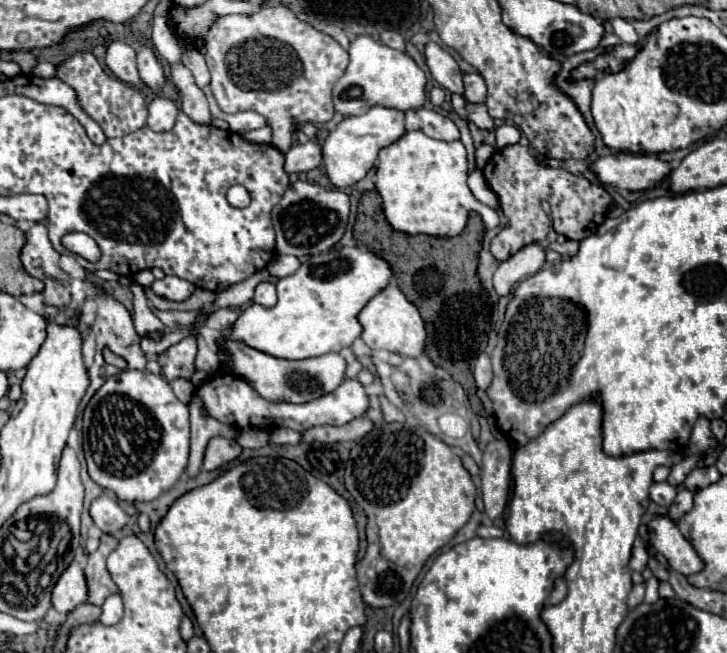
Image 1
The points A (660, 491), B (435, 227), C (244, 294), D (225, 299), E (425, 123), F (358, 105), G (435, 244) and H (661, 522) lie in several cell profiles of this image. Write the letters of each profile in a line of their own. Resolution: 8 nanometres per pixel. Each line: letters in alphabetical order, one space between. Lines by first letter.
A
B
C D
E
F
G
H

